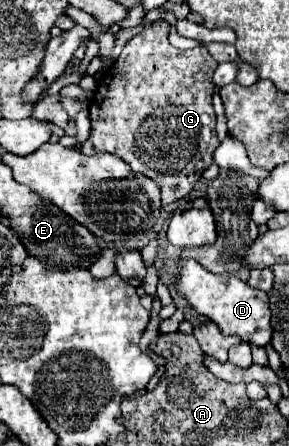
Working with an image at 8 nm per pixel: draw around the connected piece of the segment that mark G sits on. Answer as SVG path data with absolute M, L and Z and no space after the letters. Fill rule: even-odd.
M158 20L124 44L120 58L102 74L94 98L90 100L88 112L92 132L82 146L82 152L88 156L98 152L116 154L120 158L126 156L126 162L134 172L164 172L154 176L154 182L158 182L162 190L162 204L176 202L192 192L202 172L214 162L212 154L220 144L214 132L216 118L212 114L212 74L218 62L208 54L204 44L194 50L176 50L168 42L168 32L170 24L166 20Z

